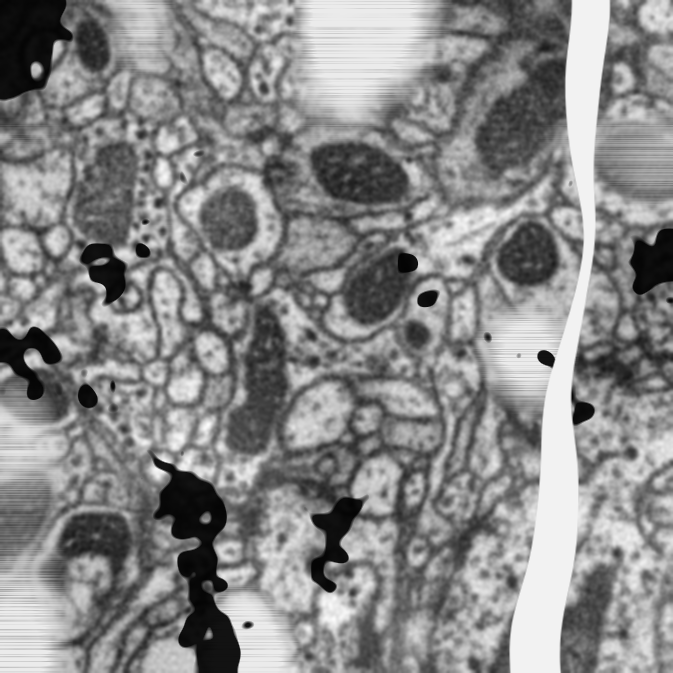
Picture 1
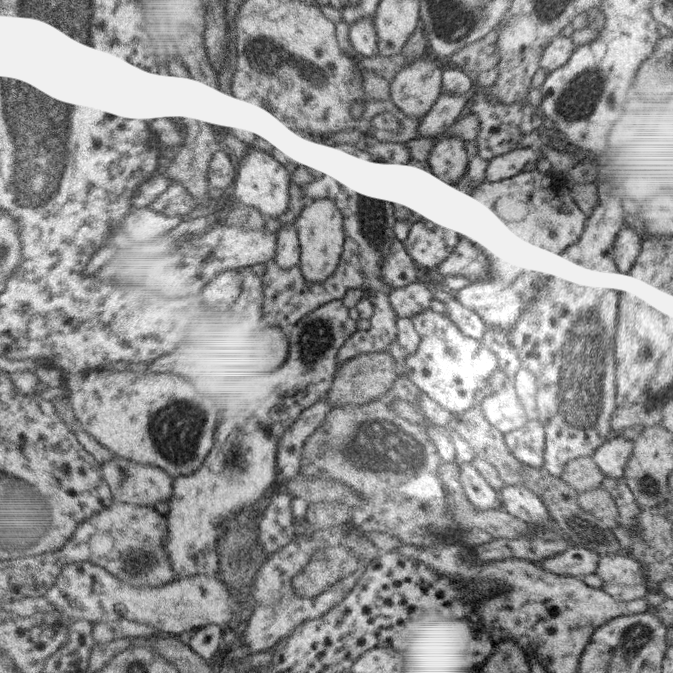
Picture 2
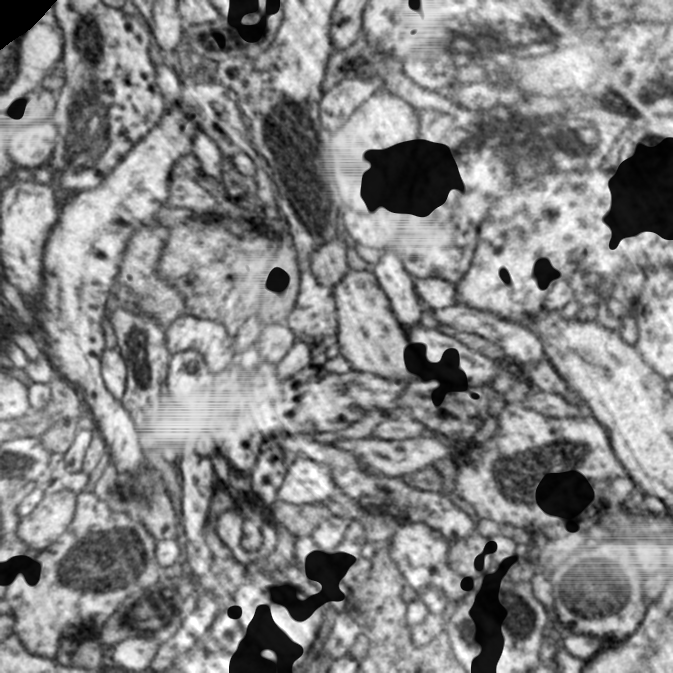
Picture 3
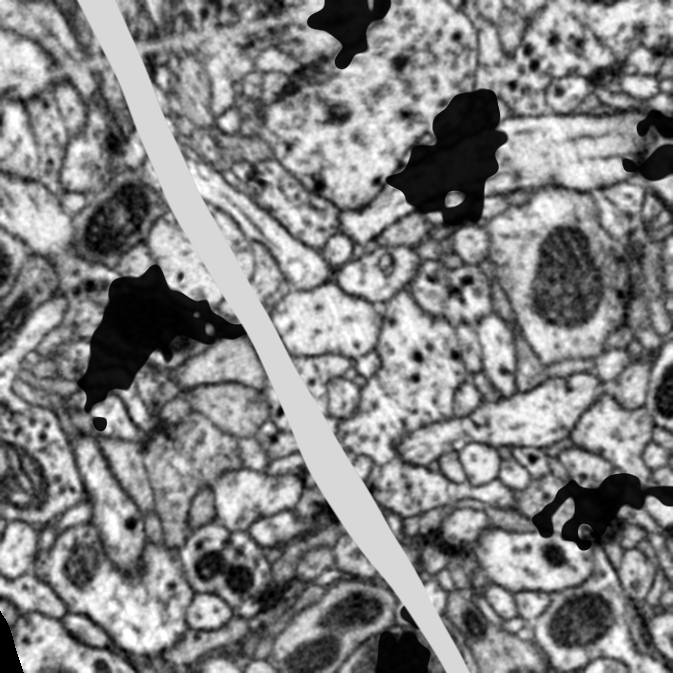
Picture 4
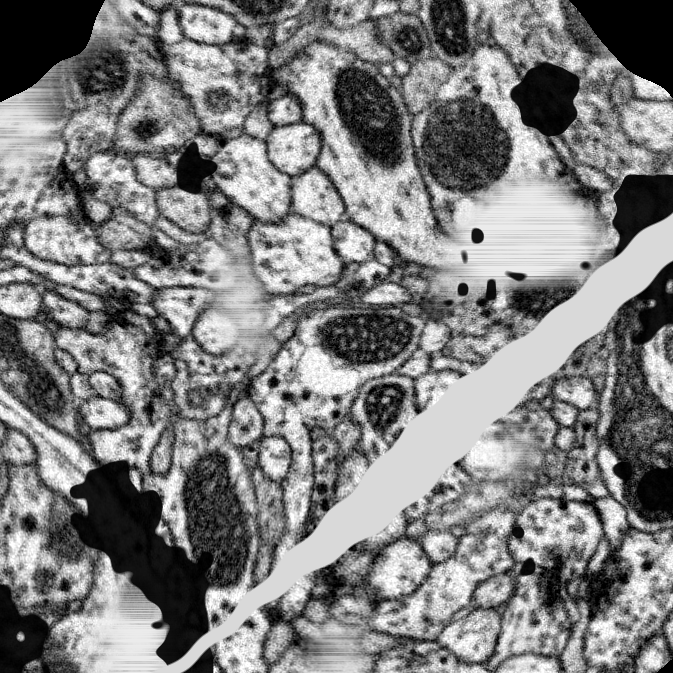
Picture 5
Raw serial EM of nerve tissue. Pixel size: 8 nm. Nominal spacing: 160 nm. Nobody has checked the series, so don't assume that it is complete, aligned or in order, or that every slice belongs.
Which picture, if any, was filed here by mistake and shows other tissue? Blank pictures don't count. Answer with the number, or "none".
none

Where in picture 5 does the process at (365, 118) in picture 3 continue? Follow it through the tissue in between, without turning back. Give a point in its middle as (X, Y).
(292, 149)

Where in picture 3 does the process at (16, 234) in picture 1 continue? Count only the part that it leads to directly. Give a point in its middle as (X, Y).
(133, 653)

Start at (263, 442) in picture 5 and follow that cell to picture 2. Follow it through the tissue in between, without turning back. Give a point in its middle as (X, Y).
(430, 242)

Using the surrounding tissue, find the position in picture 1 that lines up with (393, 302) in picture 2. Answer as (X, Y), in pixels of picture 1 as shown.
(268, 306)

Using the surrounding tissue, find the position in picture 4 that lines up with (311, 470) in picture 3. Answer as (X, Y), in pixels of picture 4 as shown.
(472, 450)

